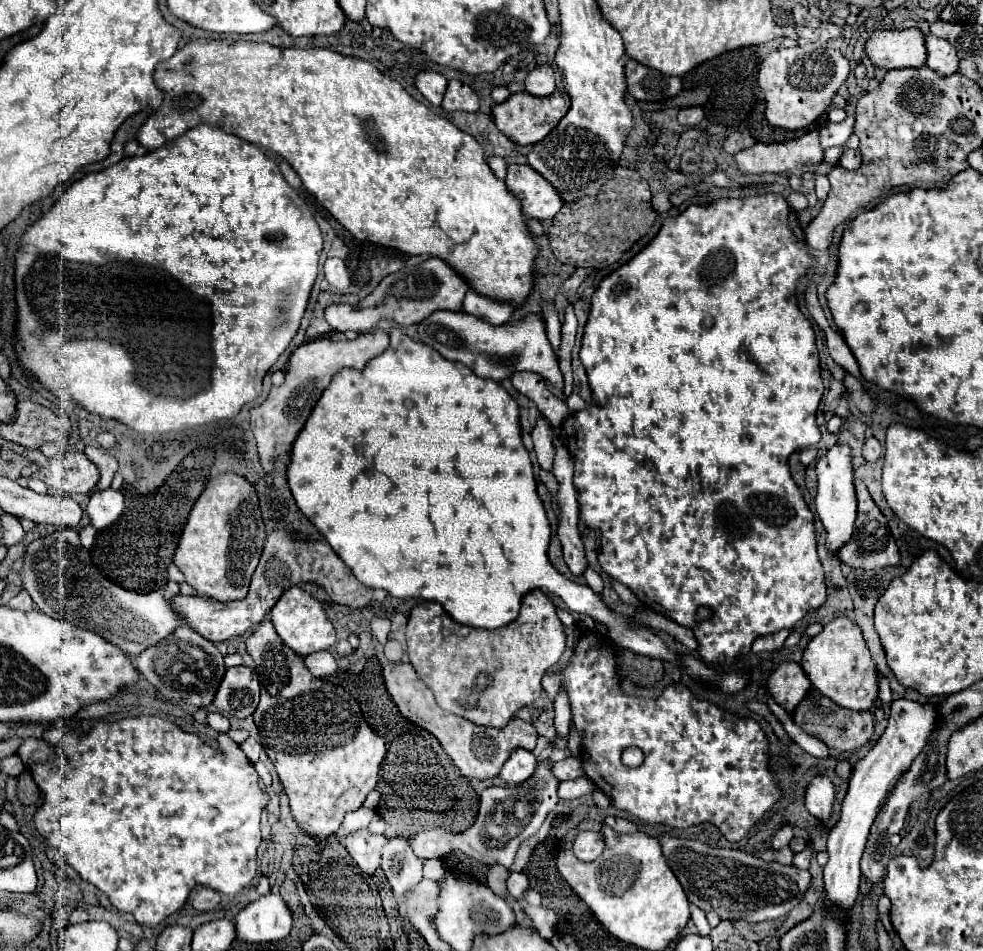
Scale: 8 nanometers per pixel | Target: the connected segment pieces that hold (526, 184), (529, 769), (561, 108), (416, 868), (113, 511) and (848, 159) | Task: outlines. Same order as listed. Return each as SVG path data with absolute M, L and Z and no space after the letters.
M508 165L506 187L520 201L526 217L546 221L562 207L558 191L554 191L554 187L550 187L550 183L546 183L546 179L542 179L530 165Z
M518 749L514 751L514 755L510 755L506 765L502 767L500 779L510 785L520 785L532 777L534 769L536 769L536 757L530 751Z
M526 91L510 95L504 103L494 105L494 123L502 133L506 133L508 139L514 139L518 145L534 145L542 141L556 125L558 121L568 113L570 109L570 97L566 91L554 91L554 95L548 95L546 99L538 99Z
M400 835L390 837L382 851L382 871L396 895L404 895L422 879L422 861Z
M102 489L98 493L94 493L90 497L90 503L86 507L88 515L90 515L90 523L96 527L96 529L104 529L108 525L112 525L124 507L118 507L124 503L124 497L118 489Z
M844 149L842 157L840 157L840 165L844 169L858 169L862 163L862 155L858 149Z

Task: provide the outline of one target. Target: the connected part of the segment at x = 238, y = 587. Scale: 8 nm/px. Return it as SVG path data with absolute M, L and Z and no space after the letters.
M222 473L206 485L192 507L174 553L174 563L184 573L186 583L200 595L216 601L238 601L248 595L248 585L258 567L264 541L266 533L254 487L240 475Z

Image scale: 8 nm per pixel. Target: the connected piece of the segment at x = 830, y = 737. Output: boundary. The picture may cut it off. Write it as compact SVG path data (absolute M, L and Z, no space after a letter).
M810 691L806 699L802 699L802 703L794 711L794 723L800 725L806 733L816 735L820 741L824 741L830 749L838 753L852 753L874 739L874 717L870 711L850 711L838 707L830 697L818 691Z

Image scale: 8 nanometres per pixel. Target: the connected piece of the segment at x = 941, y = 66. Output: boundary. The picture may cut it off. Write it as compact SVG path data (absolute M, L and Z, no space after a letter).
M926 37L926 47L928 47L928 61L926 65L940 75L950 75L958 71L958 53L956 49L940 37Z

